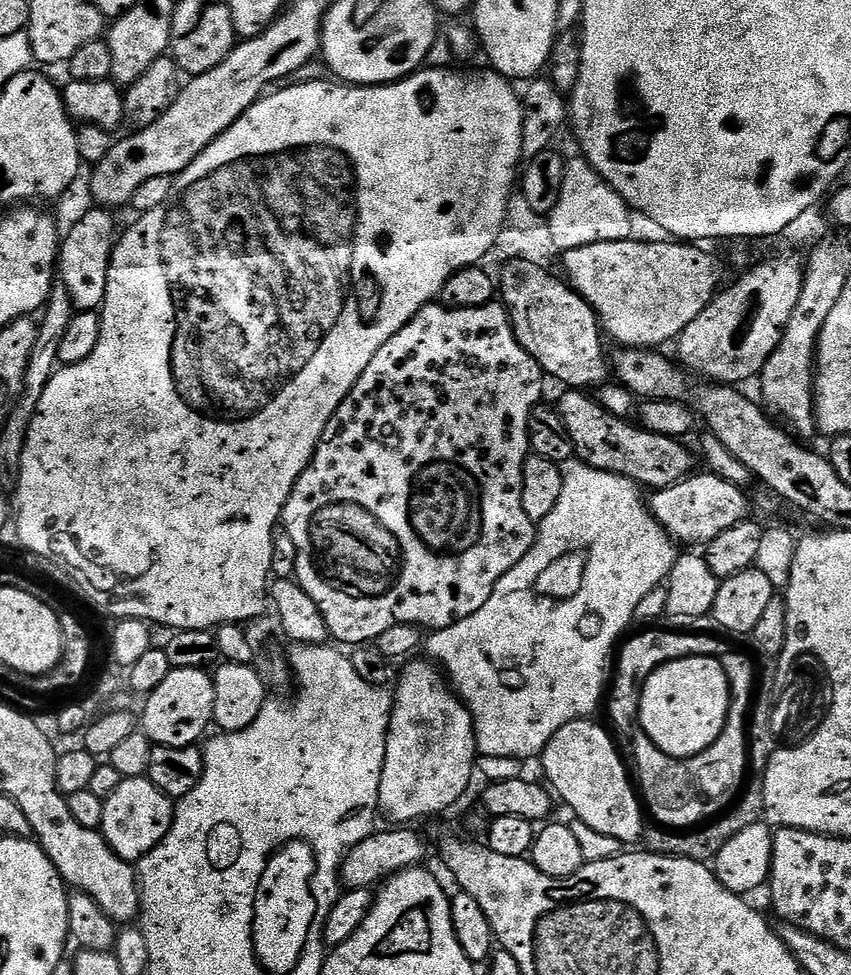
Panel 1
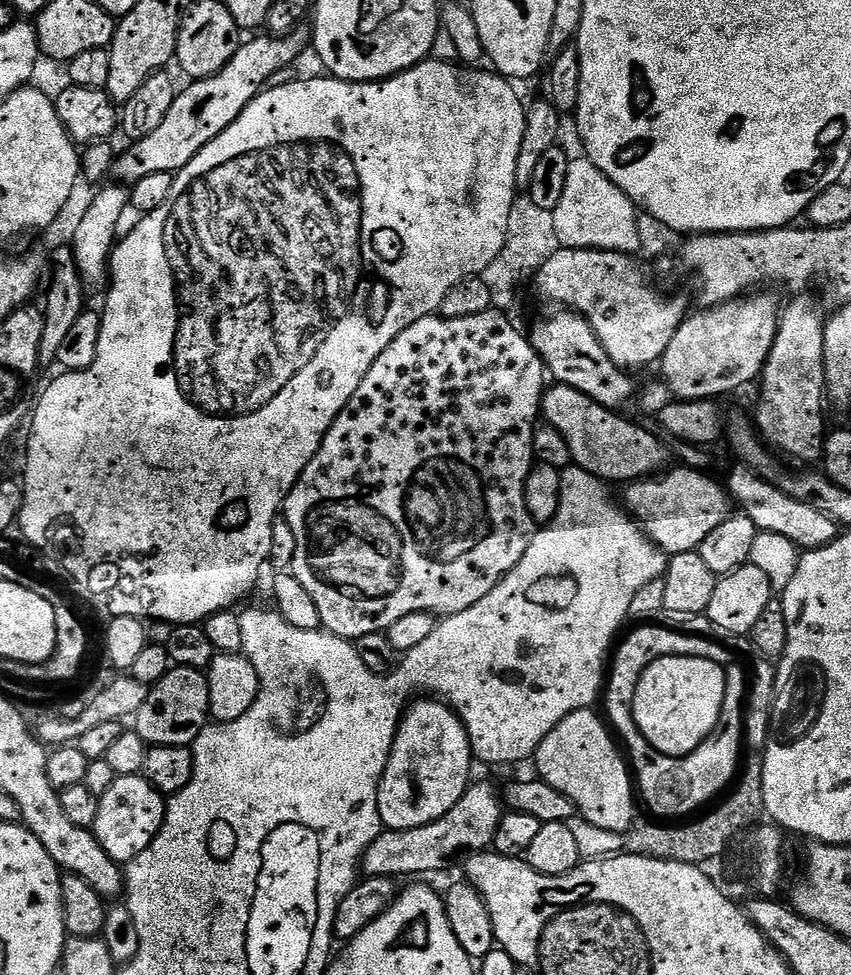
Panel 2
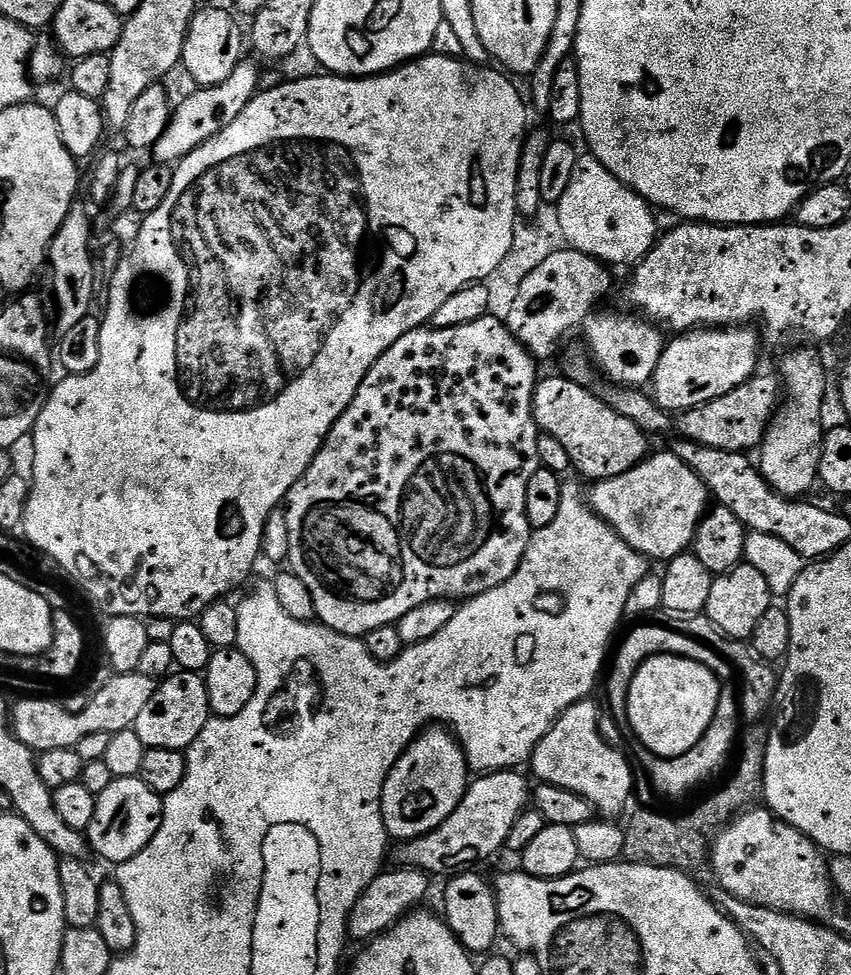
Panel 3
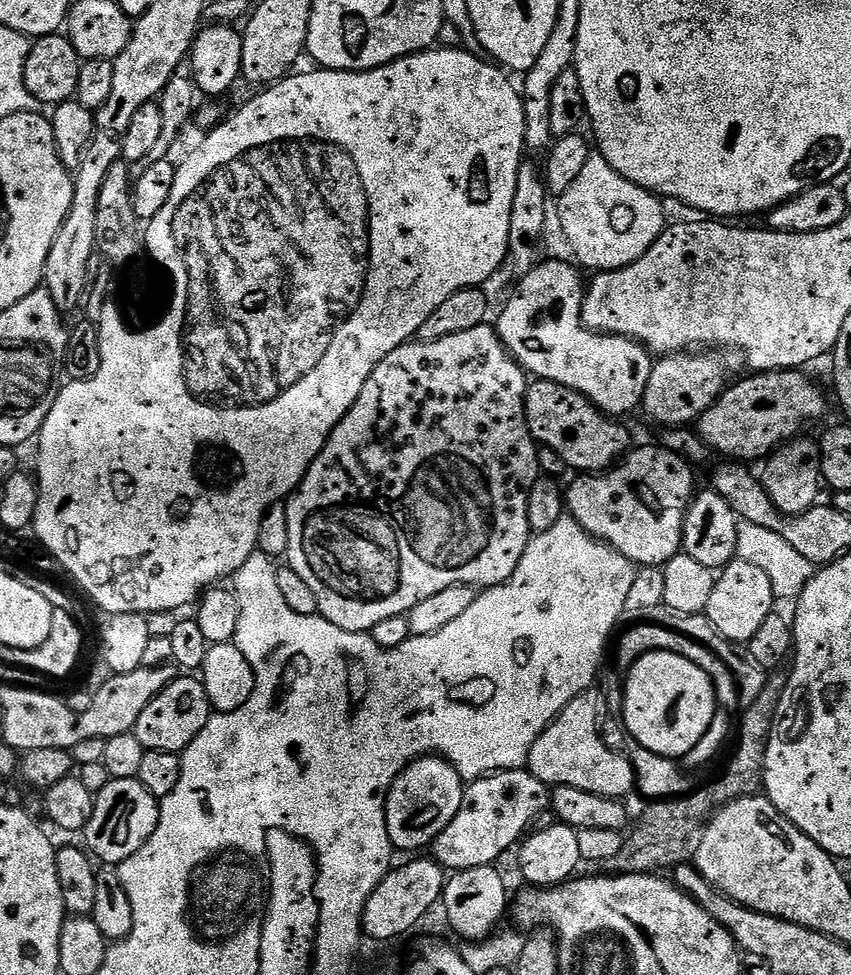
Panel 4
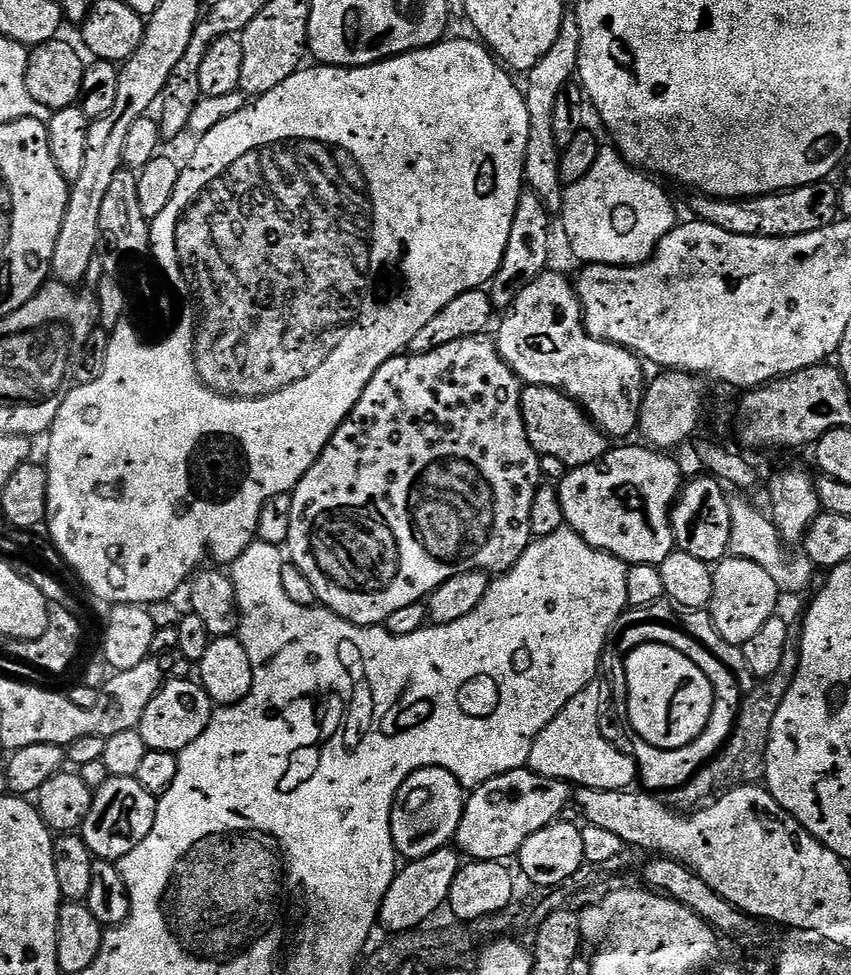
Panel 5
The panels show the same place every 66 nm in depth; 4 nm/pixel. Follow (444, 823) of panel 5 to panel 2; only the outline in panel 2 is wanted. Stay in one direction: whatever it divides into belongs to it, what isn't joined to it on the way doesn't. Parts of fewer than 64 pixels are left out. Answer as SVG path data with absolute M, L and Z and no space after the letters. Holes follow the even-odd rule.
M420 698L409 703L404 715L400 717L392 753L378 786L376 801L381 825L390 832L414 830L418 826L433 824L435 820L442 818L460 801L462 794L466 794L473 779L472 764L474 765L474 757L468 731L455 710L439 698Z

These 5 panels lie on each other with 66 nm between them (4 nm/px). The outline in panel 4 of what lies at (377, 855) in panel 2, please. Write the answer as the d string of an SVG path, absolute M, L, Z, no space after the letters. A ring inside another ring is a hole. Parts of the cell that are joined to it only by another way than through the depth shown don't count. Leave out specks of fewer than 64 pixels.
M511 768L509 772L494 772L491 776L484 776L481 780L473 780L465 787L464 801L454 814L454 822L438 834L436 840L431 841L430 852L437 864L445 870L461 872L470 870L474 866L495 865L508 851L515 849L525 839L532 824L543 812L550 808L550 788L524 768Z

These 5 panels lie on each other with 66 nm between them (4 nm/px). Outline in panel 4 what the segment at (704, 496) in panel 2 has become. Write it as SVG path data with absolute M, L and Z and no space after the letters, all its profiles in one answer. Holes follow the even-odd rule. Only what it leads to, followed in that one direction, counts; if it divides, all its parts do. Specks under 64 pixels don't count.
M659 446L629 451L611 470L599 474L580 474L566 488L566 512L580 523L591 536L609 544L637 566L663 566L681 551L684 542L684 519L697 491L693 465L683 455Z

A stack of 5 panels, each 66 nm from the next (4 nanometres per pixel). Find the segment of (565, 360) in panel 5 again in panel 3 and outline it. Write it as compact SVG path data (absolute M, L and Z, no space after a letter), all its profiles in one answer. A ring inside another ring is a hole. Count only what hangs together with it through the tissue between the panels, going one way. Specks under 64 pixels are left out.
M561 250L550 254L546 262L534 266L526 274L526 282L518 289L518 299L506 321L518 342L532 353L537 361L548 360L556 352L556 343L567 332L572 332L592 311L596 303L608 292L609 269L581 252ZM592 316L588 320L587 351L598 365L603 379L605 376L621 388L643 389L651 385L658 358L662 358L664 353L666 340L660 337L661 329L651 322L640 320L627 320L624 316Z

